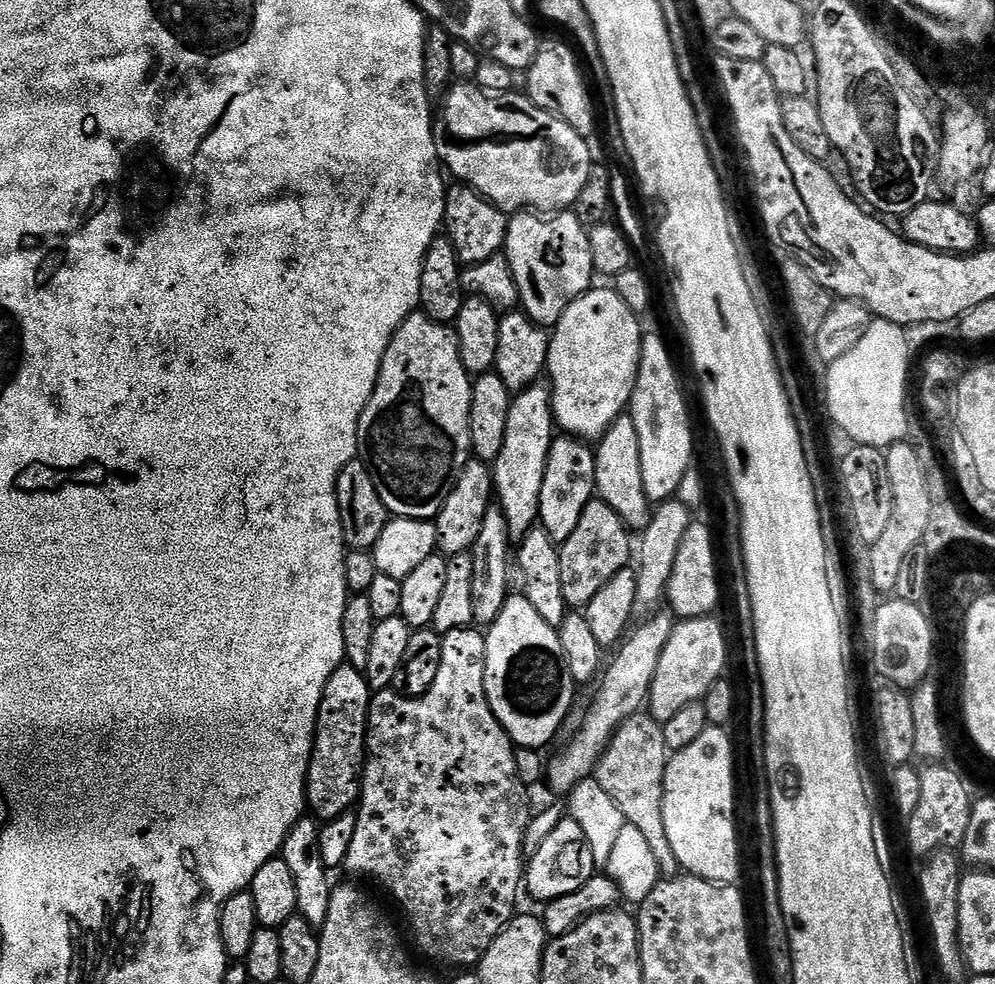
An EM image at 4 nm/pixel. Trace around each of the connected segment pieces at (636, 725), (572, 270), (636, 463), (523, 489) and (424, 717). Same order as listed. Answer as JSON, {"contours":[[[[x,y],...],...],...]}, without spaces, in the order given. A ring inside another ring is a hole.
{"contours":[[[[637,714],[622,722],[622,726],[612,733],[612,740],[596,763],[594,773],[598,785],[618,806],[626,824],[634,826],[645,836],[650,851],[658,861],[660,875],[664,878],[678,876],[682,872],[678,858],[674,858],[674,850],[670,847],[670,838],[666,838],[666,818],[662,818],[664,779],[669,759],[664,725],[650,714]]],[[[528,210],[515,213],[508,221],[503,251],[520,291],[519,307],[544,328],[555,326],[564,311],[593,287],[588,228],[575,211],[560,210],[547,218]]],[[[631,415],[619,416],[595,445],[596,496],[618,514],[629,529],[642,530],[650,519],[650,501],[646,486],[642,486],[642,446],[638,446],[638,426]]],[[[537,382],[526,390],[515,393],[510,406],[510,418],[506,418],[506,442],[492,468],[494,496],[500,513],[504,516],[507,535],[513,541],[523,540],[531,528],[537,527],[542,478],[546,474],[546,462],[553,439],[552,393],[549,385]]],[[[469,626],[443,633],[442,667],[438,669],[438,678],[434,686],[421,696],[401,696],[399,692],[385,690],[377,692],[370,702],[368,711],[368,742],[364,761],[364,779],[360,785],[360,798],[356,812],[354,842],[350,842],[350,854],[346,854],[343,871],[353,872],[356,876],[365,876],[368,880],[377,880],[390,895],[396,899],[398,907],[404,911],[412,932],[416,935],[416,944],[432,960],[440,964],[479,965],[480,959],[490,950],[490,942],[517,915],[516,899],[522,896],[522,885],[526,880],[526,857],[524,855],[524,835],[530,819],[528,800],[524,797],[526,785],[518,778],[514,766],[516,748],[508,731],[498,722],[490,702],[486,698],[486,642],[485,633],[479,627]]]]}

